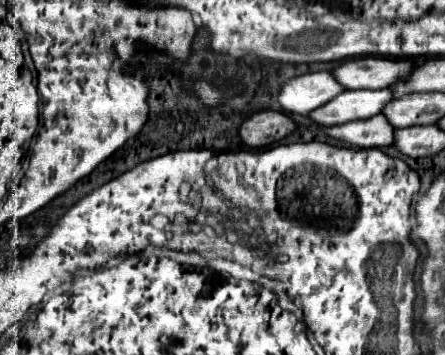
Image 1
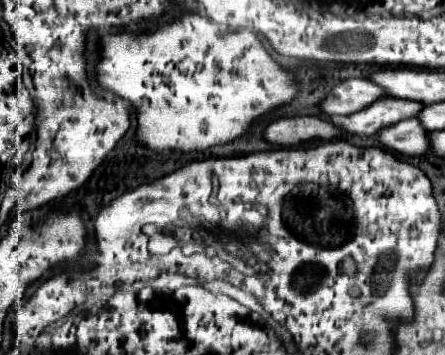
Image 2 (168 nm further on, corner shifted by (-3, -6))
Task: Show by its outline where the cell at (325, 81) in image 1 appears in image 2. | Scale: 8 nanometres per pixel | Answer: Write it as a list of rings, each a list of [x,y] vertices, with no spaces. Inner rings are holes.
[[[349,78],[345,82],[337,84],[319,102],[319,110],[327,116],[335,116],[335,114],[345,116],[345,114],[353,114],[353,112],[369,106],[371,102],[375,102],[381,96],[385,96],[385,94],[373,82],[365,82],[365,78]]]

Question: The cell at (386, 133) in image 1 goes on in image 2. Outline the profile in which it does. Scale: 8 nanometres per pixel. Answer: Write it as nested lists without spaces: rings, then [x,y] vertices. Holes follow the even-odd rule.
[[[417,118],[401,120],[397,124],[391,124],[387,128],[381,128],[381,132],[375,134],[375,140],[385,146],[387,150],[393,150],[403,156],[421,156],[429,150],[429,142],[425,140],[425,128],[419,124]]]

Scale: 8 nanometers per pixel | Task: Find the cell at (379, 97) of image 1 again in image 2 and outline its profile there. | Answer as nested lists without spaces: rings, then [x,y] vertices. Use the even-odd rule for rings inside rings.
[[[385,96],[385,98],[375,100],[371,106],[363,108],[359,112],[353,112],[349,116],[333,116],[331,122],[337,128],[341,128],[343,132],[373,136],[383,126],[389,126],[393,122],[415,116],[421,108],[423,108],[421,102]]]

